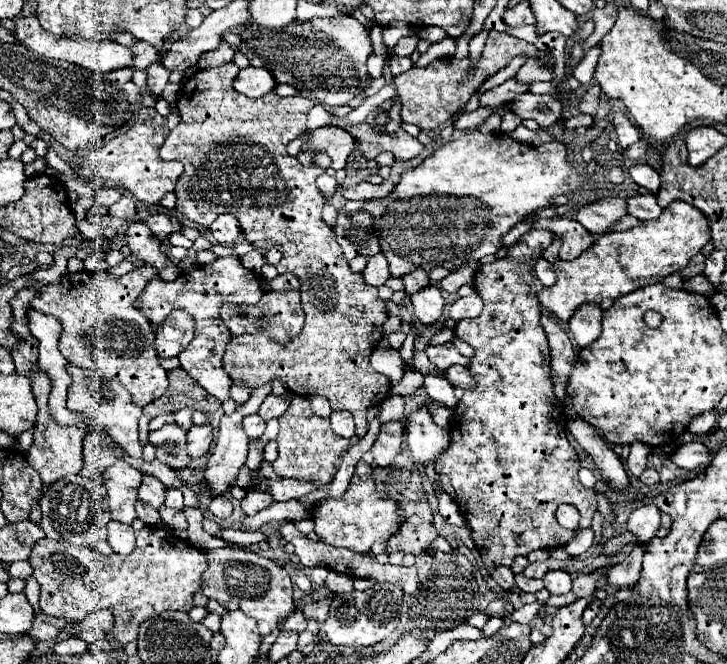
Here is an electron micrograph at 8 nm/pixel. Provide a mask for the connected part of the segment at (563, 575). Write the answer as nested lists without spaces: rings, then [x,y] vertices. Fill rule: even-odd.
[[[547,571],[547,575],[543,577],[545,589],[553,595],[563,595],[569,593],[571,589],[571,575],[567,571]]]

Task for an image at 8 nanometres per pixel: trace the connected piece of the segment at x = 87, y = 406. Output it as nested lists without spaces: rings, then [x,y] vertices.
[[[69,365],[69,373],[73,377],[73,389],[69,393],[69,409],[77,409],[85,415],[85,419],[91,419],[99,429],[105,429],[115,443],[119,443],[133,459],[143,459],[143,445],[137,435],[137,421],[141,417],[141,407],[131,403],[131,397],[127,389],[115,381],[101,381],[97,373],[85,373],[83,369],[77,369]]]

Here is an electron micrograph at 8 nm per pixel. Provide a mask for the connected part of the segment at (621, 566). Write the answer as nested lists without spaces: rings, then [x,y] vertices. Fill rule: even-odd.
[[[637,545],[625,559],[613,565],[607,573],[607,583],[615,589],[627,589],[635,585],[641,571],[641,553],[643,553],[643,545]]]

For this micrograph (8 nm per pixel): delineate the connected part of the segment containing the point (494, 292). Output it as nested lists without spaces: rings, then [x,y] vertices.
[[[531,229],[509,249],[509,255],[503,261],[497,259],[491,265],[481,265],[475,273],[473,285],[485,307],[479,317],[463,319],[455,327],[455,335],[475,349],[469,371],[477,381],[477,387],[465,389],[463,397],[453,409],[453,421],[449,425],[451,445],[445,451],[445,457],[435,461],[435,471],[449,477],[447,481],[451,485],[451,497],[463,511],[487,569],[491,563],[509,567],[515,555],[527,555],[533,549],[567,545],[575,537],[575,531],[563,529],[557,523],[555,511],[561,503],[571,503],[579,509],[579,529],[587,529],[593,513],[597,511],[595,491],[583,487],[577,479],[577,471],[581,467],[577,451],[571,445],[565,427],[551,419],[559,399],[553,393],[551,361],[547,357],[549,347],[545,331],[541,329],[541,307],[537,301],[537,293],[543,289],[543,285],[531,275],[535,263],[551,243],[551,231]]]

